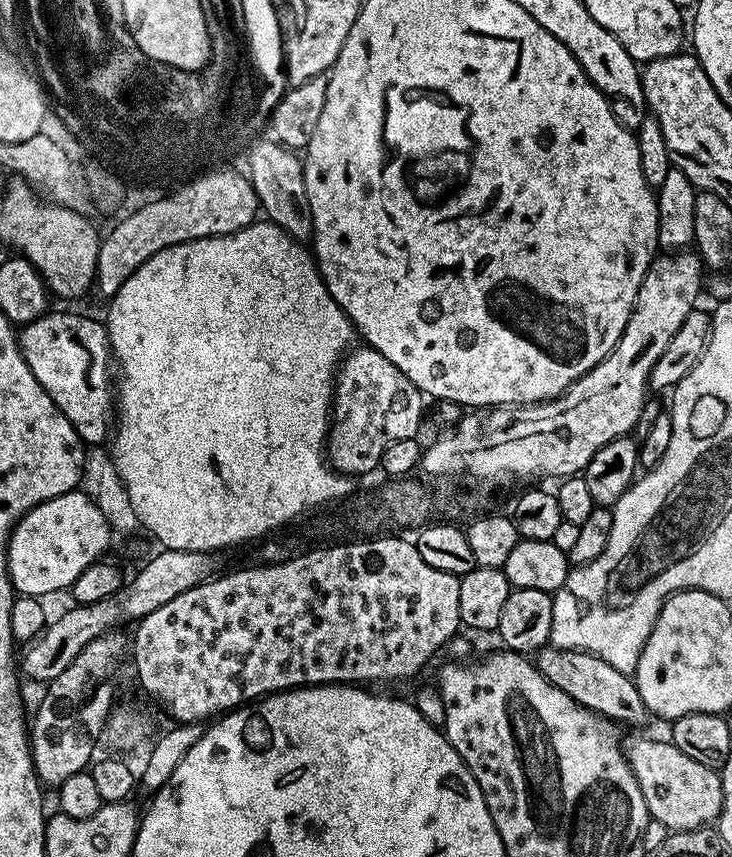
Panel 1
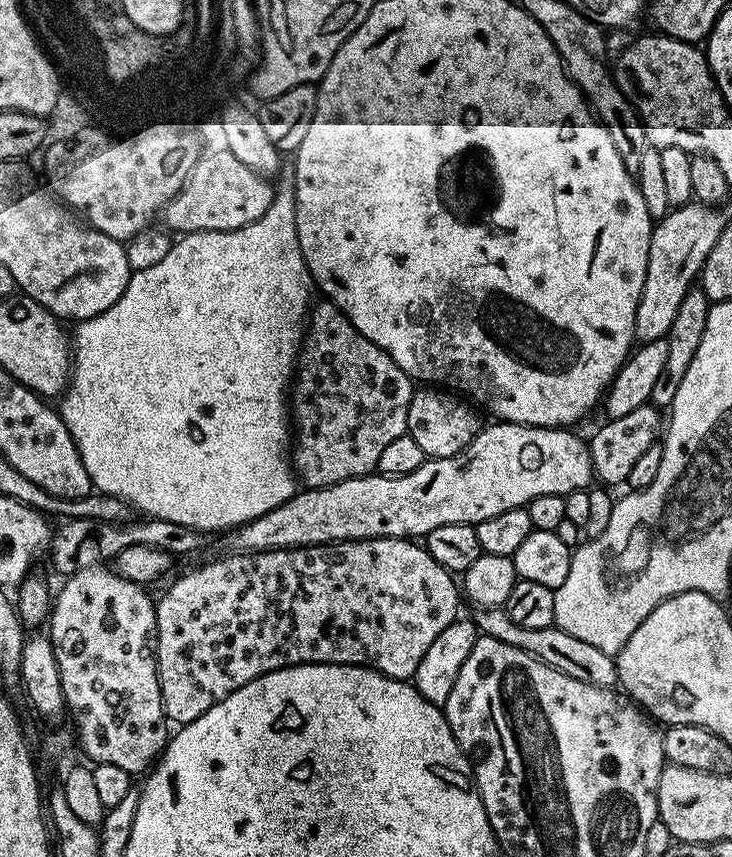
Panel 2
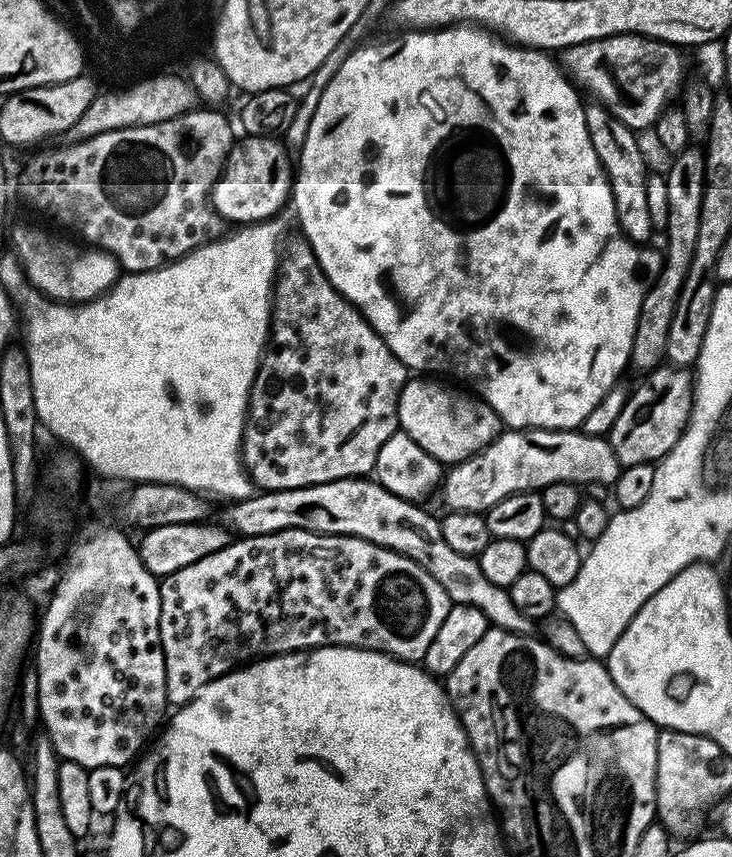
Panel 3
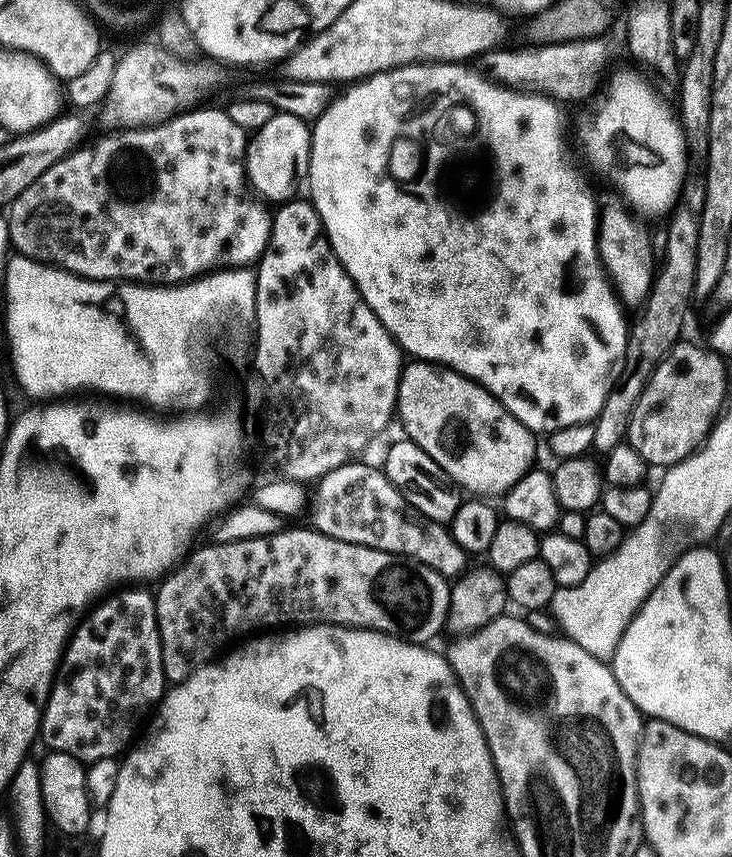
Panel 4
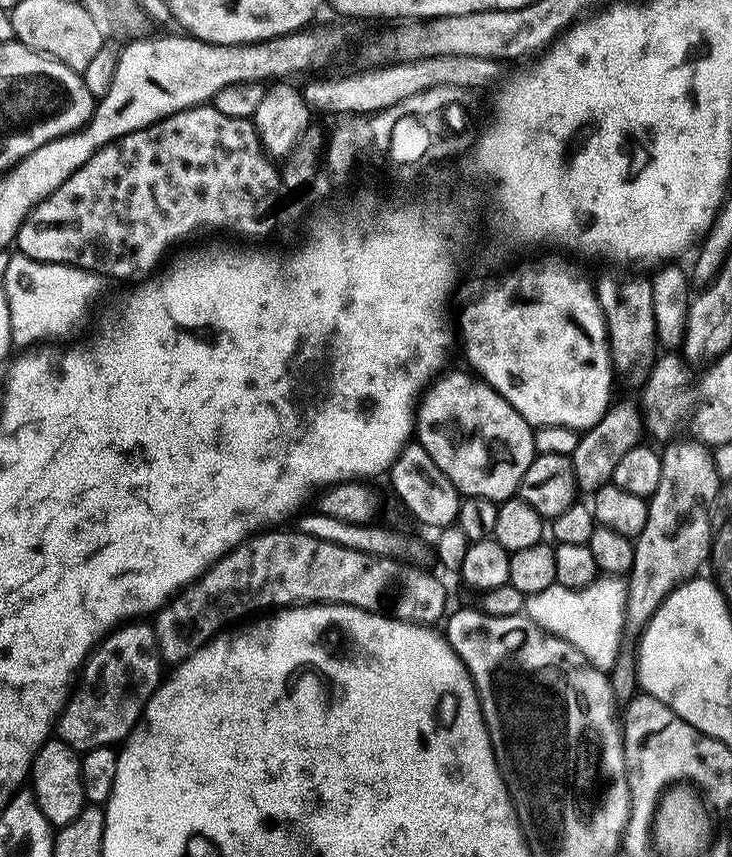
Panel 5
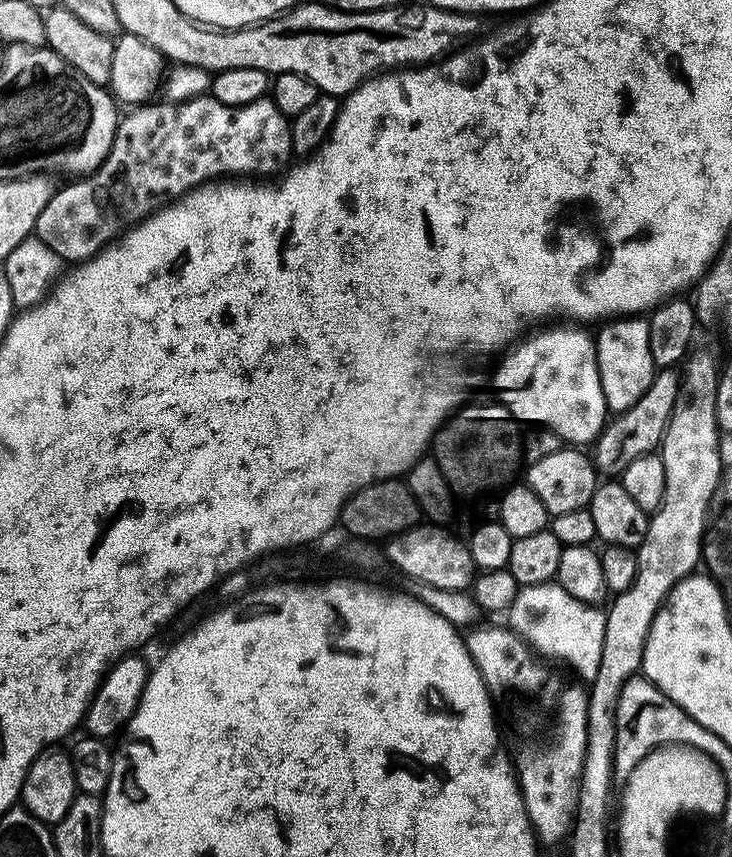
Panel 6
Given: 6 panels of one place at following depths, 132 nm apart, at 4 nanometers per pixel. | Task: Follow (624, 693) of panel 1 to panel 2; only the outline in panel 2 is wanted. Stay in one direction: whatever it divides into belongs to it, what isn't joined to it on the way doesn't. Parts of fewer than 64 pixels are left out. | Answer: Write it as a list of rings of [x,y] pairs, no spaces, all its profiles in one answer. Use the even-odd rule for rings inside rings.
[[[486,608],[475,614],[477,616],[474,616],[474,623],[483,635],[498,638],[498,642],[506,642],[506,646],[518,646],[518,650],[526,650],[526,654],[546,662],[546,666],[554,666],[554,670],[562,670],[562,674],[578,678],[578,682],[590,682],[590,686],[603,688],[612,688],[617,683],[615,659],[598,650],[598,646],[590,646],[590,642],[574,638],[574,634],[566,634],[555,626],[542,630],[526,630],[526,626],[518,626],[518,622],[509,618],[504,608]]]

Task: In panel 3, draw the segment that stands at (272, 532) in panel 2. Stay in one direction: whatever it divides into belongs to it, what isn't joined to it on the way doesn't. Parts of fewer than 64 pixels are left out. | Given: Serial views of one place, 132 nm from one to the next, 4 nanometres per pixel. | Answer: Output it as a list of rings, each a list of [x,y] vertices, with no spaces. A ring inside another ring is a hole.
[[[530,428],[527,430],[504,430],[496,439],[489,442],[480,452],[472,457],[453,464],[443,473],[445,509],[454,512],[479,512],[481,514],[493,508],[502,498],[510,498],[510,494],[519,492],[539,492],[554,482],[570,482],[577,486],[594,483],[615,485],[620,477],[622,465],[614,454],[614,450],[603,436],[587,436],[583,430],[561,430],[558,428]]]

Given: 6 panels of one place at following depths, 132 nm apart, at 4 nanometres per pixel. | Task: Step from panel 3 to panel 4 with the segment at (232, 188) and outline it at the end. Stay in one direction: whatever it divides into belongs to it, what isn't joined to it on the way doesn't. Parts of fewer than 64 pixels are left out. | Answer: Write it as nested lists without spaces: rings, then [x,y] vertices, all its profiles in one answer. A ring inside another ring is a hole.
[[[277,111],[270,122],[266,122],[266,126],[251,133],[246,144],[244,170],[251,191],[265,201],[283,202],[293,199],[297,195],[296,179],[299,176],[300,179],[307,177],[311,149],[312,133],[309,125],[294,114]]]

